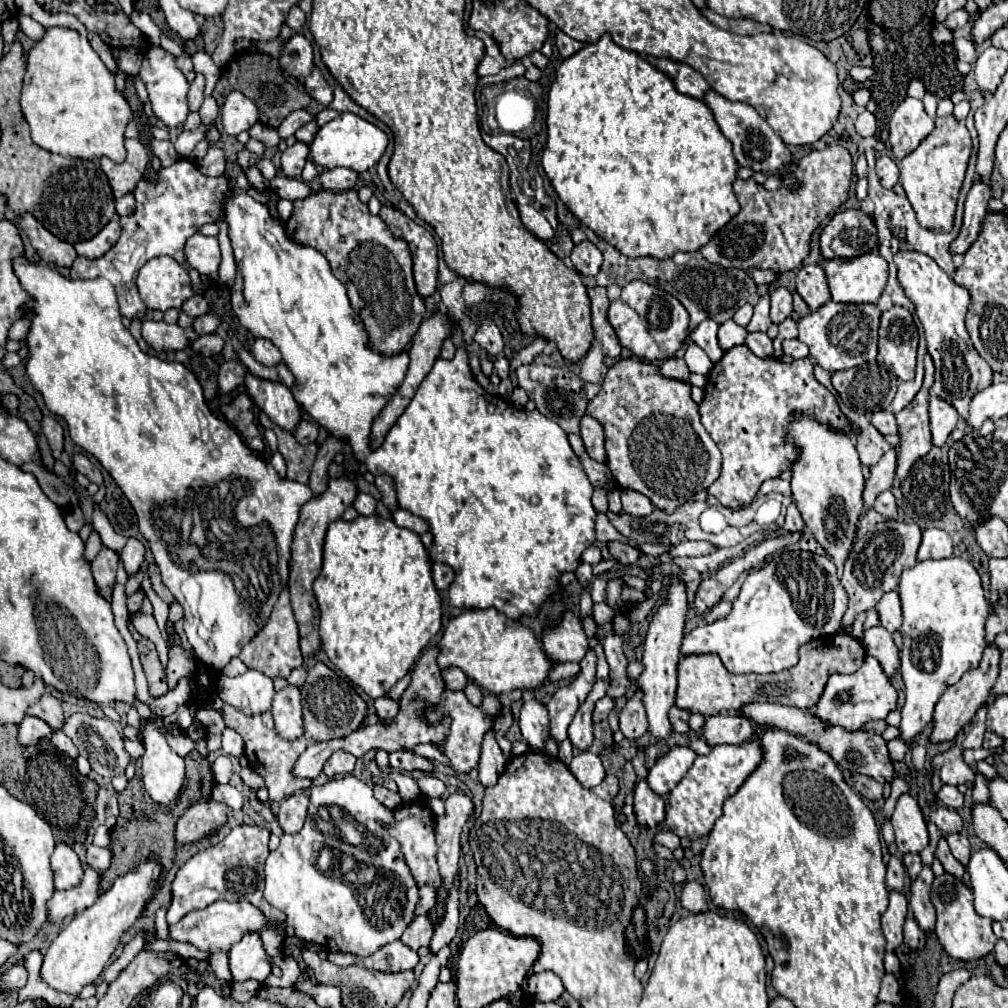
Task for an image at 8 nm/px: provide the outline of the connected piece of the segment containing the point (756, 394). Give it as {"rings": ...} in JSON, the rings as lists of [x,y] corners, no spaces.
{"rings":[[[734,345],[714,363],[704,387],[700,419],[722,451],[722,475],[706,491],[730,509],[748,507],[766,479],[780,477],[798,459],[800,449],[786,441],[786,425],[792,415],[808,415],[838,433],[856,437],[858,429],[840,411],[836,397],[816,381],[810,359],[782,363],[774,357],[756,357],[748,345]]]}

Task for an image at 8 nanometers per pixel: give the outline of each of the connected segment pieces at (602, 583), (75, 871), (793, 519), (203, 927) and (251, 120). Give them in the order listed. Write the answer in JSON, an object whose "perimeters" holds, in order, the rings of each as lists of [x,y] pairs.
{"perimeters":[[[[594,577],[590,595],[592,595],[592,601],[594,601],[594,603],[606,601],[606,579],[604,579],[604,577]]],[[[58,843],[55,846],[51,856],[51,868],[54,871],[54,889],[72,889],[80,885],[84,869],[76,851],[70,845]]],[[[792,503],[792,505],[788,507],[788,511],[786,511],[786,521],[784,521],[782,529],[784,529],[784,531],[792,531],[792,533],[804,529],[804,521],[802,521],[800,511],[798,511],[798,507],[796,507],[794,503]]],[[[216,901],[204,909],[198,911],[190,911],[186,913],[176,925],[170,925],[170,939],[174,941],[188,941],[194,947],[198,947],[200,951],[206,953],[216,953],[216,951],[228,951],[234,943],[240,941],[242,933],[254,929],[254,931],[262,931],[262,927],[266,927],[268,921],[266,917],[262,917],[262,913],[258,913],[258,909],[254,909],[254,905],[240,901],[240,903],[230,903],[230,901]]],[[[232,91],[226,97],[226,103],[222,105],[222,125],[224,131],[232,137],[236,137],[242,131],[248,131],[258,121],[258,109],[256,105],[244,97],[238,91]]]]}

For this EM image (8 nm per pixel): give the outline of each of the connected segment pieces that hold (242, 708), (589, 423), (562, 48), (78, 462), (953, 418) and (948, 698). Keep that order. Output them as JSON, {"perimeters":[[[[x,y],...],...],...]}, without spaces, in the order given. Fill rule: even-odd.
{"perimeters":[[[[248,669],[244,675],[234,679],[220,679],[218,681],[220,697],[236,707],[244,715],[260,715],[270,711],[274,685],[272,679],[264,673]]],[[[584,415],[582,421],[580,421],[580,435],[584,439],[584,445],[588,449],[588,455],[596,461],[606,461],[606,449],[604,449],[604,431],[602,431],[602,425],[590,417],[590,415]]],[[[558,33],[558,35],[556,35],[556,47],[558,47],[558,51],[560,51],[562,57],[570,57],[570,55],[574,55],[576,51],[580,51],[580,49],[584,47],[584,43],[568,37],[566,33]]],[[[82,453],[74,455],[74,467],[76,467],[78,473],[86,475],[92,483],[96,483],[96,485],[102,485],[102,483],[104,483],[100,469],[98,469],[98,467],[96,467],[96,465],[86,457],[86,455],[82,455]]],[[[930,395],[930,429],[932,429],[932,443],[944,445],[948,435],[954,431],[960,415],[954,405],[940,399],[938,395]]],[[[992,643],[992,645],[986,645],[984,649],[984,659],[982,663],[964,673],[962,679],[956,683],[956,685],[950,685],[944,695],[940,697],[940,701],[936,703],[936,709],[934,709],[934,729],[932,729],[932,741],[950,741],[958,735],[958,731],[972,721],[972,717],[976,715],[978,707],[990,697],[990,691],[992,691],[992,685],[998,677],[998,663],[1000,663],[1000,649]]]]}

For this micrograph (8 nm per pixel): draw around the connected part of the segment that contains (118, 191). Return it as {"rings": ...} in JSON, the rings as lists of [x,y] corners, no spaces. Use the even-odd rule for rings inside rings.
{"rings":[[[126,139],[126,151],[128,151],[128,155],[126,155],[124,163],[114,163],[108,157],[100,159],[102,171],[108,177],[114,197],[132,193],[136,189],[138,181],[142,179],[142,175],[148,167],[148,161],[150,161],[146,147],[138,139]]]}

